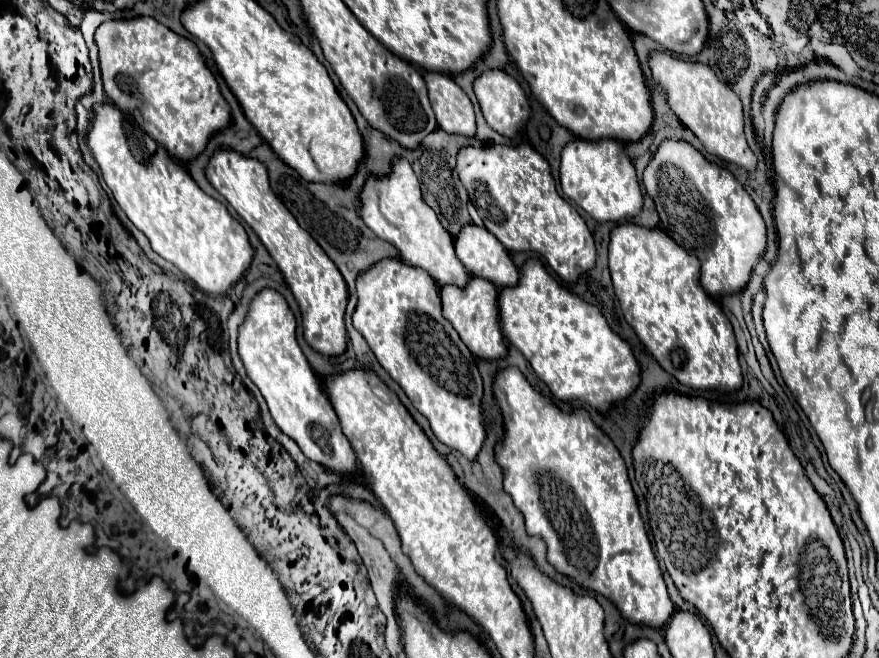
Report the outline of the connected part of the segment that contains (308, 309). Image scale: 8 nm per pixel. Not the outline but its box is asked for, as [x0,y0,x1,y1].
[207,150,347,356]

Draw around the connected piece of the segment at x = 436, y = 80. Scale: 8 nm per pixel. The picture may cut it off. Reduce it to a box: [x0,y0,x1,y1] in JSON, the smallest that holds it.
[425,72,475,136]

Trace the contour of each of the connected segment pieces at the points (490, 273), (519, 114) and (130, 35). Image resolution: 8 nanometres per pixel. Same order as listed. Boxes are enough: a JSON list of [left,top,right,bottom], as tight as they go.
[[455,224,519,288],[475,70,531,138],[95,16,231,162]]

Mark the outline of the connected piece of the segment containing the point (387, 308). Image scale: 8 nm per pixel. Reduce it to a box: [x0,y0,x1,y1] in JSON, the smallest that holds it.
[353,258,487,460]

